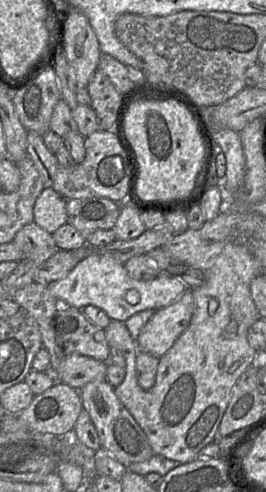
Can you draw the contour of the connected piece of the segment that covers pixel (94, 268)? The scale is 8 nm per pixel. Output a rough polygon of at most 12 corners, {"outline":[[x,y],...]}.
{"outline":[[90,254],[48,284],[64,307],[102,309],[125,322],[179,299],[168,276],[129,277],[113,257]]}

